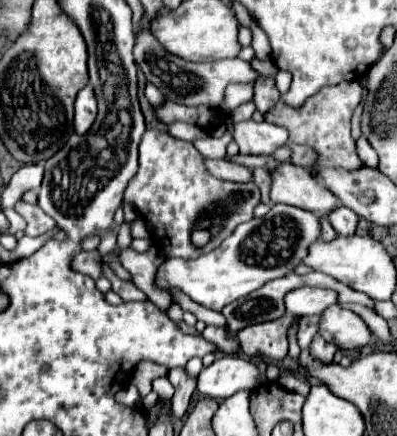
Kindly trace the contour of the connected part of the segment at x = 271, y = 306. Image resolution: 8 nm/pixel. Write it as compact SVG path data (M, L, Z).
M317 271L307 273L307 275L303 275L303 277L301 277L301 275L295 275L295 273L289 273L289 275L285 275L285 277L279 277L279 279L269 281L267 285L263 285L263 287L257 289L257 291L253 291L251 295L241 297L241 299L229 303L227 307L223 307L221 313L223 313L225 319L227 319L227 327L229 327L233 333L237 333L237 331L241 331L243 327L249 327L249 325L279 319L279 317L285 313L283 295L285 295L287 291L295 289L295 287L305 287L305 285L315 285L315 287L321 287L321 289L333 289L333 291L339 295L339 303L361 303L361 305L365 305L365 307L369 307L369 309L375 311L373 299L369 299L365 293L353 291L351 287L347 287L347 285L343 285L343 283L339 283L339 281L335 281L335 279L331 279L329 275L323 275L323 273L317 273Z

